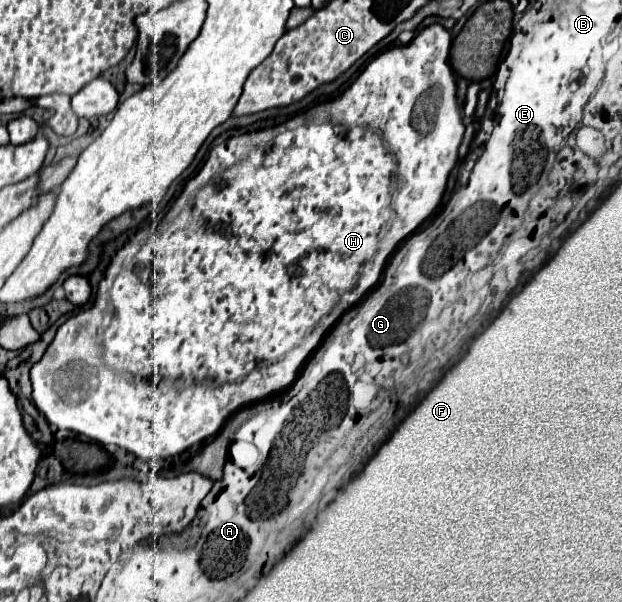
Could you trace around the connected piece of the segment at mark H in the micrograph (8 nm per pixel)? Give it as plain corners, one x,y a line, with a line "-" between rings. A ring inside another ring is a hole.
432,23
424,27
408,45
396,45
378,55
376,59
372,59
368,67
358,75
358,79
339,97
330,101
320,101
304,112
291,116
282,124
250,131
248,132
250,135
244,133
238,137
231,137
226,143
213,146
200,173
192,181
188,181
184,191
172,201
170,207
174,213
168,219
162,219
162,223
154,229
148,243
150,224
145,223
140,230
131,235
129,241
113,256
104,279
98,285
92,305
68,317
58,327
56,337
52,339
52,355
48,355
46,349
44,357
32,365
30,369
32,399
36,407
46,415
46,419
60,429
90,437
98,445
118,445
144,461
166,459
179,455
188,447
218,434
224,421
234,411
241,409
242,405
265,400
270,393
288,388
295,381
294,376
298,375
304,359
320,343
324,333
334,325
334,321
340,319
344,311
348,311
354,303
358,303
368,293
368,289
372,289
380,281
388,258
402,239
406,239
412,231
416,231
436,211
436,207
442,201
450,171
454,169
458,159
458,147
466,131
456,105
456,83
454,83
456,79
450,67
450,45
452,45
450,33
440,23

